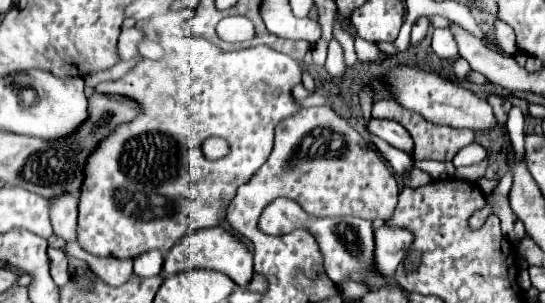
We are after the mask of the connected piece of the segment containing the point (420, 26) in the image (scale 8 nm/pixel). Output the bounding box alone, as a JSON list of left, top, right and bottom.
[412,16,430,46]

